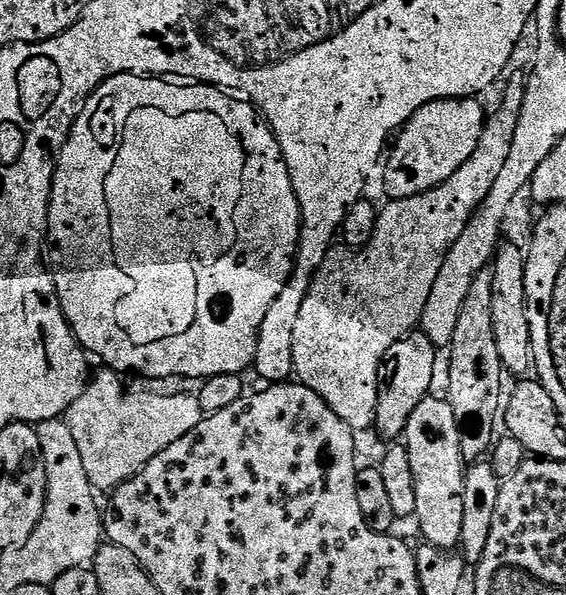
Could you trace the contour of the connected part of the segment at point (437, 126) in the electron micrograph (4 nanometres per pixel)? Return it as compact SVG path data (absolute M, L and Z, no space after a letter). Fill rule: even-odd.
M476 97L468 98L440 98L437 102L429 102L419 107L408 122L401 127L387 154L385 166L385 186L389 189L388 197L396 200L419 196L439 184L443 184L466 160L475 152L477 145L481 143L481 133L485 131L487 110L477 103Z

